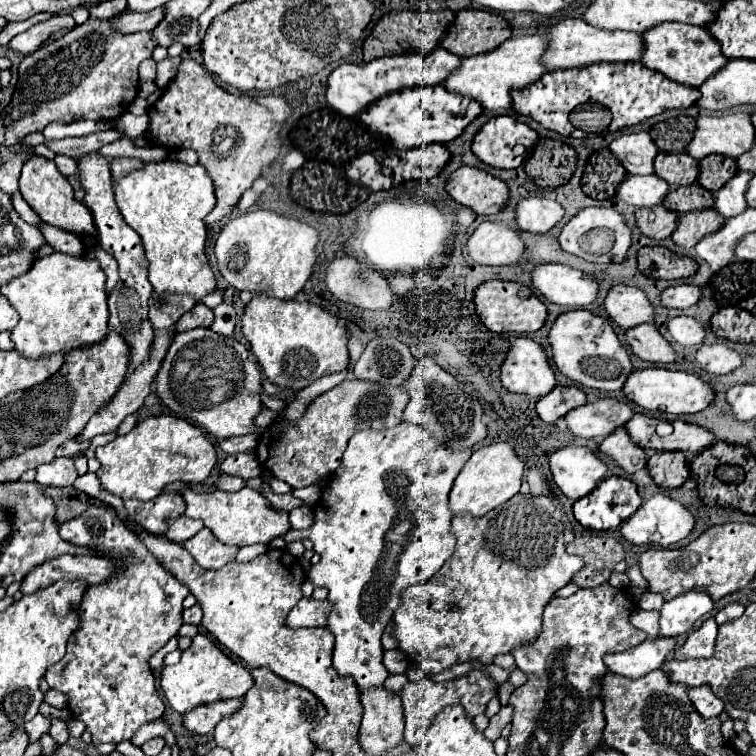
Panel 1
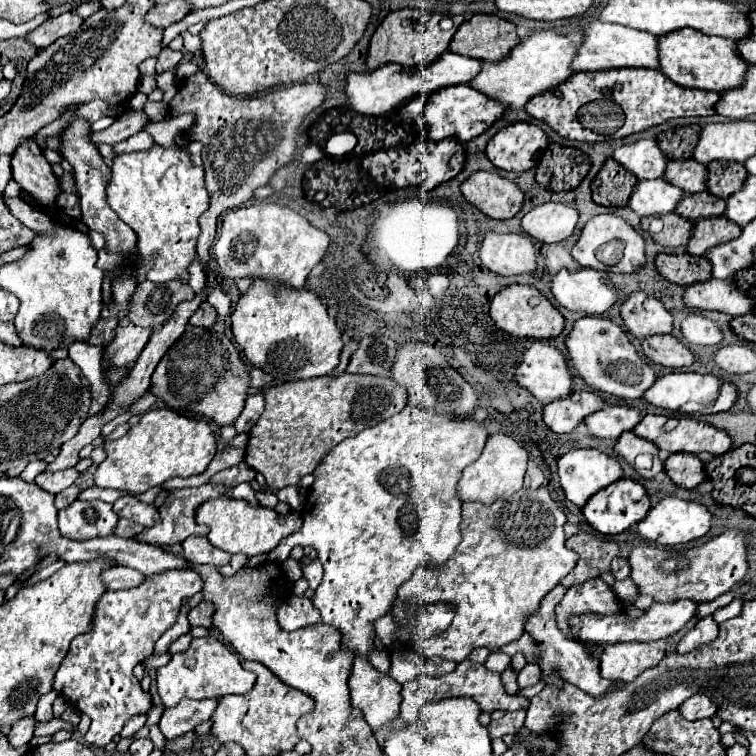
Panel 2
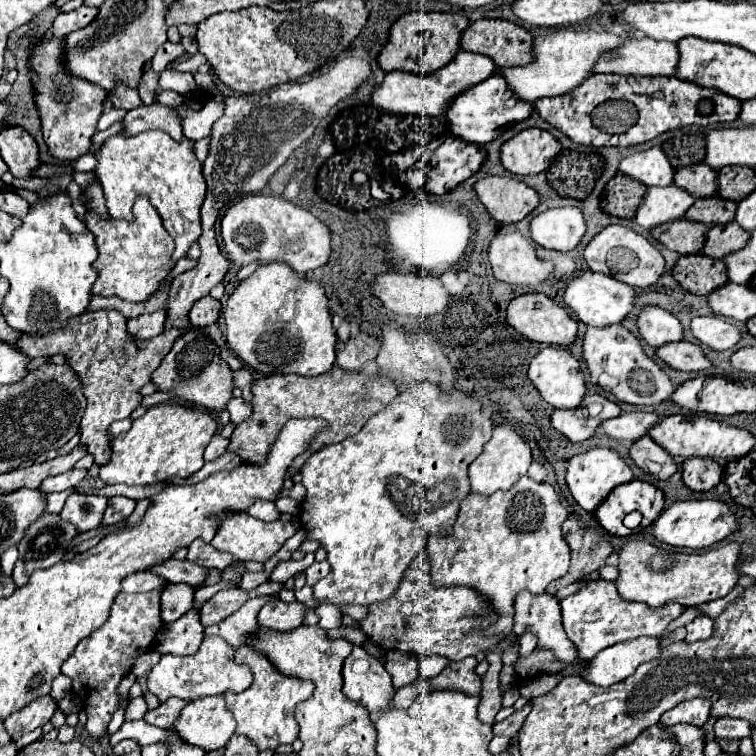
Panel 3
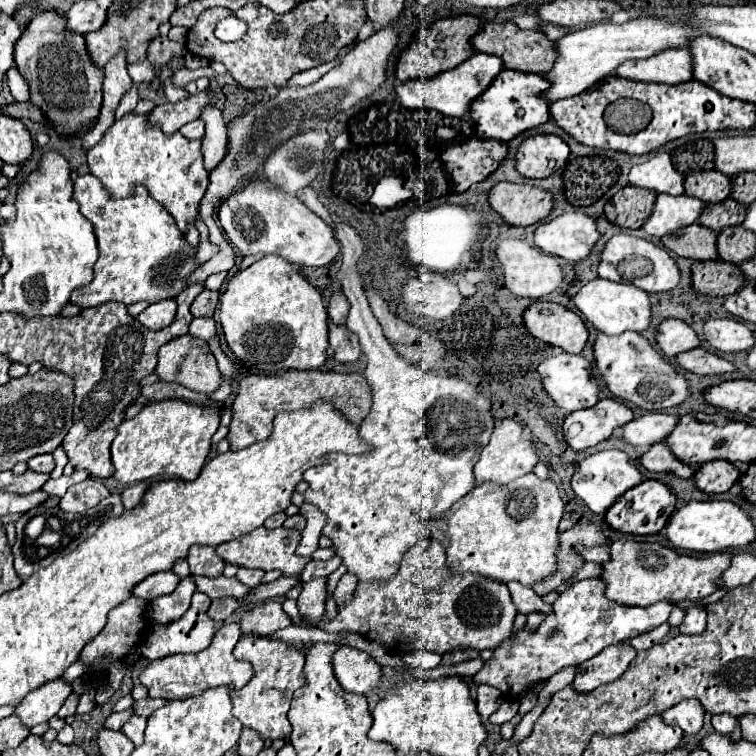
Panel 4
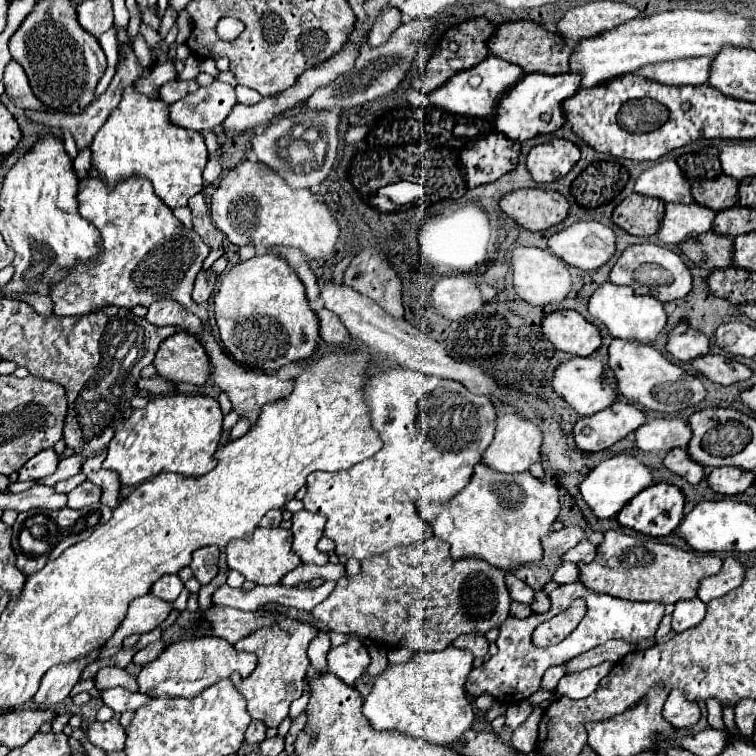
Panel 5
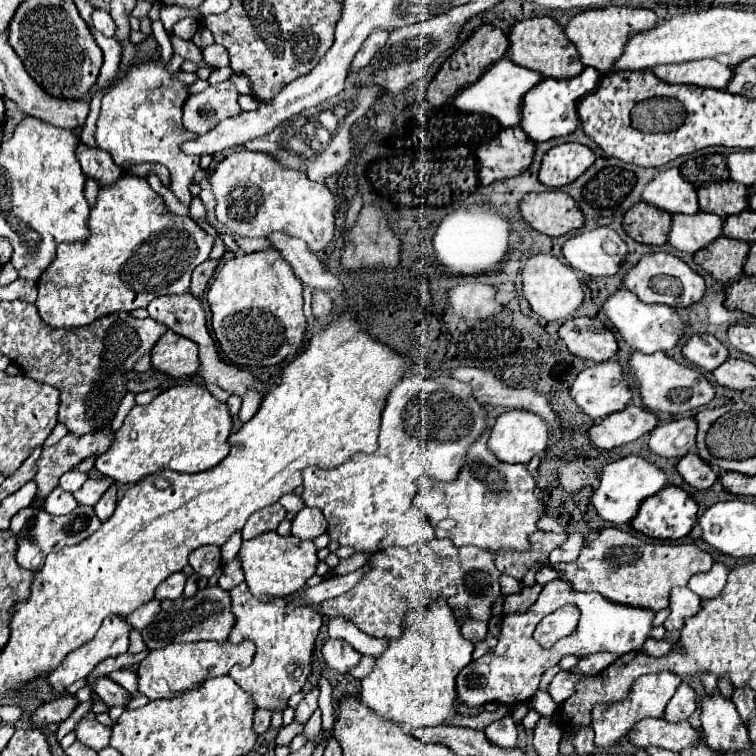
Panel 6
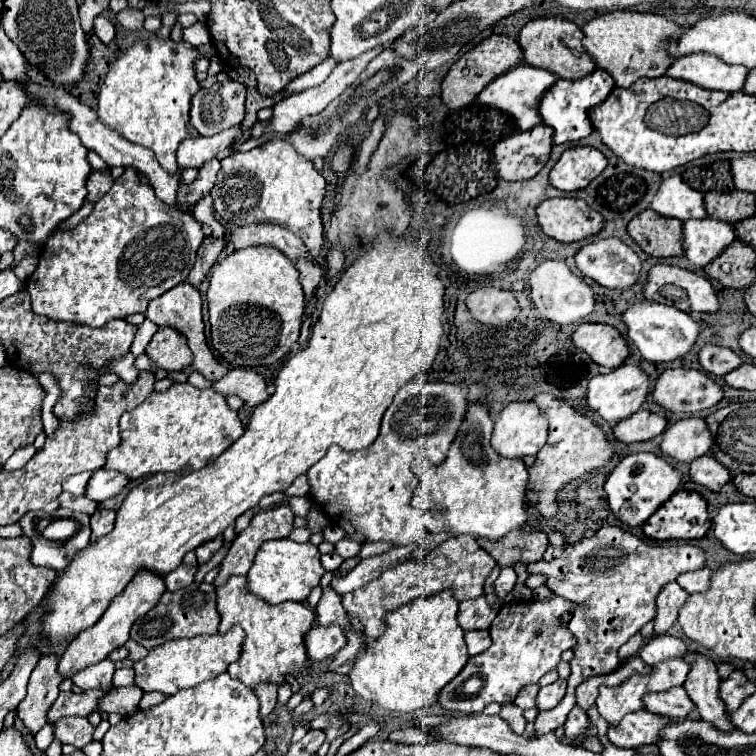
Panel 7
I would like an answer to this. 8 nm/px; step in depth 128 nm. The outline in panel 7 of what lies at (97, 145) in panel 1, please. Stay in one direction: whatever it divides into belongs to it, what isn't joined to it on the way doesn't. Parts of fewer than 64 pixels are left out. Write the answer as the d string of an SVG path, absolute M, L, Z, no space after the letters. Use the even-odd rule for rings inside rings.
M236 80L216 82L210 88L200 88L192 98L190 122L200 136L238 126L244 120L246 88Z

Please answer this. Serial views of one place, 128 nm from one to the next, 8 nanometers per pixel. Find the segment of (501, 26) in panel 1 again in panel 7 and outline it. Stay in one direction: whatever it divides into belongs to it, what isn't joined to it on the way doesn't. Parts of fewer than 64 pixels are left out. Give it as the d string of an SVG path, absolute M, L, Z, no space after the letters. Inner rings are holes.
M554 16L554 18L536 18L536 20L530 20L522 32L520 32L520 46L524 50L524 62L530 64L530 66L538 66L538 68L546 68L550 72L554 72L558 78L568 78L568 80L574 80L574 78L584 78L588 76L592 70L596 70L596 62L592 62L590 54L584 50L582 46L582 30L566 20L566 18L560 18L560 16ZM570 48L578 50L582 56L580 58L574 58L570 54Z

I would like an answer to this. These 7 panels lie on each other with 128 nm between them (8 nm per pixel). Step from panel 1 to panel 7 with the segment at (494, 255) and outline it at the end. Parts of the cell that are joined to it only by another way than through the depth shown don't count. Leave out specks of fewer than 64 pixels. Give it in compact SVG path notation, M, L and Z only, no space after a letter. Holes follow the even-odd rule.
M546 260L530 274L530 298L536 310L556 322L556 324L574 324L584 320L588 314L594 312L594 292L592 288L578 278L562 260Z

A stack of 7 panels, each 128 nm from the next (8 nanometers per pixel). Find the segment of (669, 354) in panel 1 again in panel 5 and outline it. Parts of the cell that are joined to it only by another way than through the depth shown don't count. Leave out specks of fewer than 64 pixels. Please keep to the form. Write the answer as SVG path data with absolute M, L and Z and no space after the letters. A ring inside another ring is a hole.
M708 354L702 358L692 360L692 366L704 374L708 380L722 384L722 386L730 386L742 380L748 380L752 376L752 370L748 366L744 366L742 362L728 358L728 356L720 356L720 354Z

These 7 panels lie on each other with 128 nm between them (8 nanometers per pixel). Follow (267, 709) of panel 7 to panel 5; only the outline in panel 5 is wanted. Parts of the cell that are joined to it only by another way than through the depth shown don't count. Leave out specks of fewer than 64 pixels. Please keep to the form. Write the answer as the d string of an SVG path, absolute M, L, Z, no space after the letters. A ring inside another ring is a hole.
M252 720L246 730L246 742L248 744L260 744L266 738L266 726L260 724L260 720Z

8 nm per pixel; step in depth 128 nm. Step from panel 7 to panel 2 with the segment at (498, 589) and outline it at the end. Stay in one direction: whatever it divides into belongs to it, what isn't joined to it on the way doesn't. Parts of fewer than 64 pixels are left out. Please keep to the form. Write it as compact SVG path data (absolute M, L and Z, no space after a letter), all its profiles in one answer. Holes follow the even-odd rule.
M564 586L552 588L552 590L544 596L544 600L540 602L538 610L532 612L532 616L528 616L528 620L526 620L526 624L524 624L524 630L526 630L526 632L534 638L534 642L538 644L538 666L542 668L542 678L540 678L540 681L536 685L521 689L517 692L517 694L528 699L531 699L543 690L546 686L546 678L548 678L550 674L556 674L556 676L564 678L566 682L576 684L578 688L582 688L584 692L588 692L590 696L596 696L596 698L602 696L602 694L606 694L606 692L610 692L610 690L614 688L614 684L616 684L616 682L612 682L612 680L604 680L604 678L600 676L598 660L596 660L580 642L572 640L570 636L566 636L566 634L558 628L558 624L556 624L556 606L558 606L560 600L564 598L564 594L566 594L566 588L564 588Z

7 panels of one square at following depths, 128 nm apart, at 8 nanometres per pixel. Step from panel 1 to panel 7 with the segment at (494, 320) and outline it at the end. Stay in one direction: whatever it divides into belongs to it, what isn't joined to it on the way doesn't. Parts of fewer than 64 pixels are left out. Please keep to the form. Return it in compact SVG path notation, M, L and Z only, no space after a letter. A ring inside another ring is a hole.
M580 324L580 328L572 334L572 342L596 364L610 370L622 366L630 354L626 340L608 324Z

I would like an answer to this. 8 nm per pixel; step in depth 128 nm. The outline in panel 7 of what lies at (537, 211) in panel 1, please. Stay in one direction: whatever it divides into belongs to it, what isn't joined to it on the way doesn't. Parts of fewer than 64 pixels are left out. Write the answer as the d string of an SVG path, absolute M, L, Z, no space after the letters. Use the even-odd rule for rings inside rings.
M618 238L586 244L576 254L576 266L584 276L614 290L630 290L638 282L642 270L636 252Z

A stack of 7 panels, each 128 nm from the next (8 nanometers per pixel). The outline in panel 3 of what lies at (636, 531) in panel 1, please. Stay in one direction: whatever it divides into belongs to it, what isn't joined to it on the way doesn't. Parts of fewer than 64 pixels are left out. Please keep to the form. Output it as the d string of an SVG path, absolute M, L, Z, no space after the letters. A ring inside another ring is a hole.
M688 500L688 502L676 502L670 508L666 508L660 518L652 524L656 540L678 546L678 548L692 548L702 550L710 548L712 544L722 542L732 532L738 530L736 516L730 512L730 508L720 500Z

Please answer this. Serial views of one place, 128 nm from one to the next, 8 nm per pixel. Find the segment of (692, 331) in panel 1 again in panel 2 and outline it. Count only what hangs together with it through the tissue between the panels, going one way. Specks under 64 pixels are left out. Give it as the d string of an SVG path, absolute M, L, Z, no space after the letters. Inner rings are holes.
M690 314L682 322L682 334L690 344L702 344L702 346L716 346L724 340L720 326L714 320L700 314Z

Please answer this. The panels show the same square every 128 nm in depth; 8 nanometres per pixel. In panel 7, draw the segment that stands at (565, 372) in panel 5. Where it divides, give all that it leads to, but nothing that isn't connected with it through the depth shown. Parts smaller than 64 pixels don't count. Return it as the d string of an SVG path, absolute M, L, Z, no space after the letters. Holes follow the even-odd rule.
M622 364L620 368L608 372L608 374L598 374L588 382L588 406L596 410L604 420L608 422L620 422L634 412L638 412L650 392L650 378L648 374L636 366L636 364Z

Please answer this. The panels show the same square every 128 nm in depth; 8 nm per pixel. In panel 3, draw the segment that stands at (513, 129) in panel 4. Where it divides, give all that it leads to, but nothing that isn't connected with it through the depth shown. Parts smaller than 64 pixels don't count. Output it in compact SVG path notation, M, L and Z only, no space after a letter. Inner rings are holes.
M494 72L488 80L480 82L478 86L462 92L446 110L446 120L448 120L448 130L468 142L474 144L488 144L494 138L498 138L508 126L522 122L530 118L534 112L534 106L530 102L520 100L508 86L506 78L500 72Z

